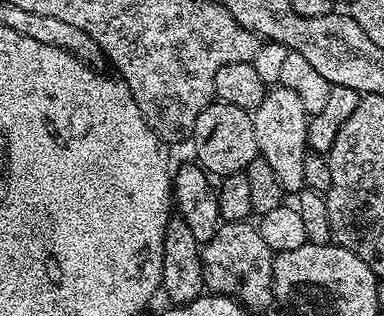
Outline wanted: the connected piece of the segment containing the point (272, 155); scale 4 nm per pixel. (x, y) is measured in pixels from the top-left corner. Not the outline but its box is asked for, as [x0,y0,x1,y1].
[252,87,310,195]

